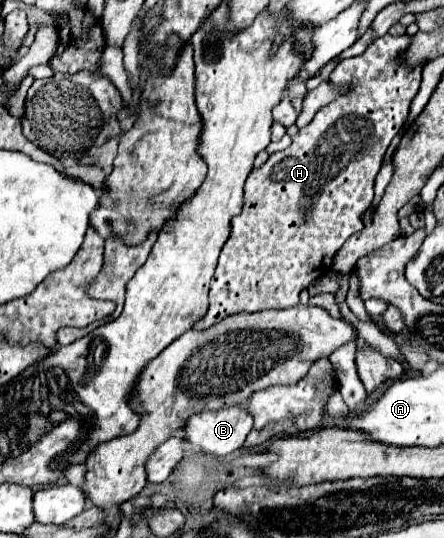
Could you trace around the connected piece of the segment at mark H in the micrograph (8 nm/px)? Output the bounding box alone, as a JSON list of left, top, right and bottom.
[194,33,423,330]

